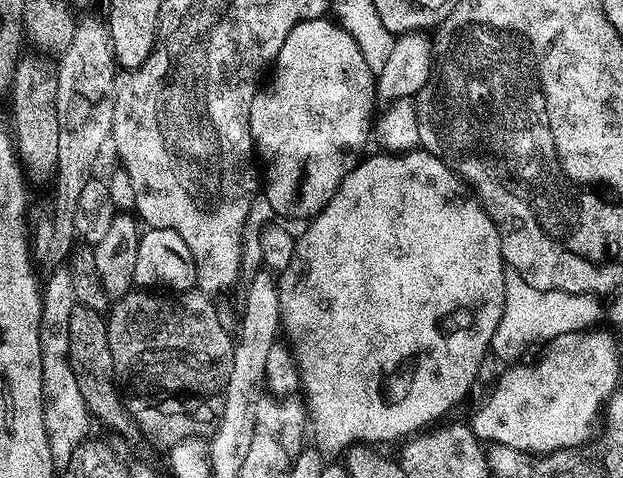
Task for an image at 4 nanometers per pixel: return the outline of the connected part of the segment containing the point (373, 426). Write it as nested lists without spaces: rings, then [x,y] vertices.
[[[423,150],[379,155],[369,155],[361,159],[360,163],[350,170],[350,174],[346,174],[328,205],[317,216],[307,221],[308,229],[302,234],[299,233],[296,241],[296,256],[292,265],[278,280],[283,323],[287,327],[289,324],[292,328],[305,328],[308,331],[304,362],[302,358],[302,392],[304,396],[308,395],[306,407],[310,413],[311,431],[312,428],[316,431],[314,447],[328,458],[339,457],[353,444],[361,442],[369,446],[380,446],[383,445],[383,440],[403,441],[443,421],[443,416],[471,390],[472,383],[484,364],[484,355],[489,355],[494,330],[498,330],[498,322],[502,322],[506,302],[506,265],[500,232],[487,209],[481,204],[480,197],[465,184],[464,178],[437,156]]]

